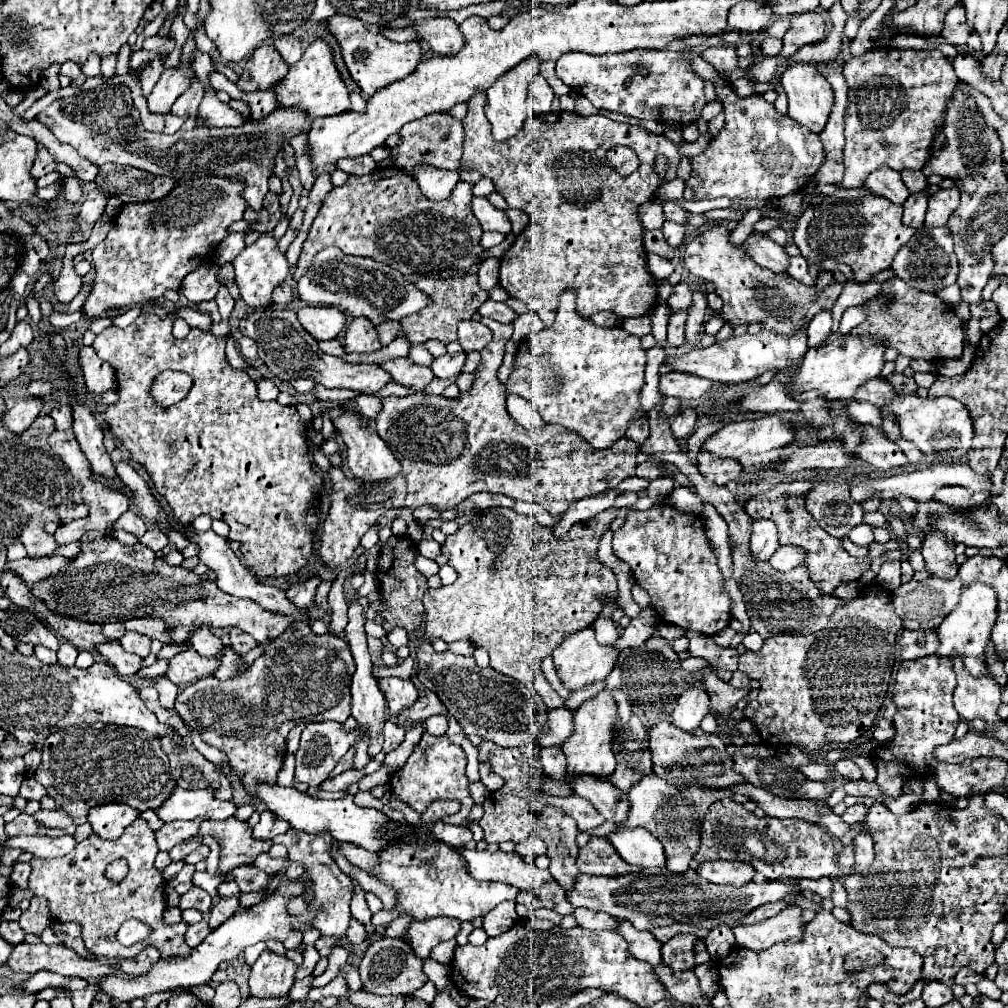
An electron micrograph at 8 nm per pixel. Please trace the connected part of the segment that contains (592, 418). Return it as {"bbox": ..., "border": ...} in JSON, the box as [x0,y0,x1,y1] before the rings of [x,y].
{"bbox":[507,289,647,449],"border":[[[569,289],[561,293],[559,311],[553,327],[541,329],[519,343],[515,369],[507,383],[507,393],[525,397],[541,413],[545,423],[557,423],[567,431],[581,435],[593,449],[605,449],[621,439],[635,419],[645,417],[645,411],[639,403],[645,363],[647,351],[641,347],[641,339],[637,335],[627,333],[623,327],[599,327],[591,323],[591,319],[577,315],[575,293]]]}

